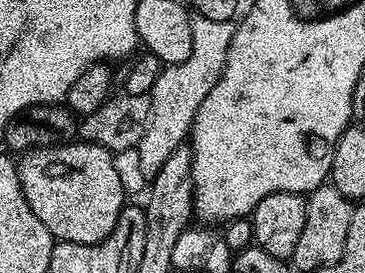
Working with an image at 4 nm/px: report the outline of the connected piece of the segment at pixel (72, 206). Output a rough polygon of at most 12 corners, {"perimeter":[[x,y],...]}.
{"perimeter":[[34,147],[17,172],[54,240],[91,245],[127,196],[114,153]]}

